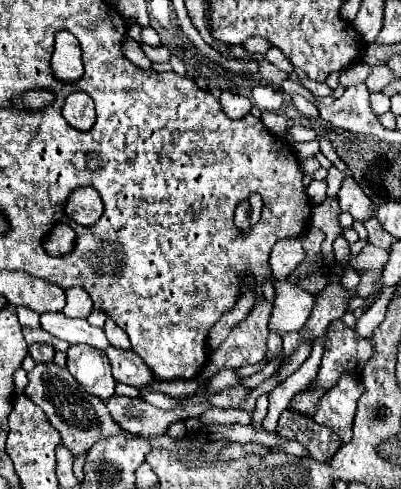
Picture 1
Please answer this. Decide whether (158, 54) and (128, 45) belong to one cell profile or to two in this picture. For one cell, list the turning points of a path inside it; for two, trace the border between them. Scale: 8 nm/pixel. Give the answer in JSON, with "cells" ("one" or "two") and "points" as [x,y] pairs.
{"cells":"two","points":[[141,45],[143,52],[147,55],[147,58],[149,58],[149,60],[152,63]]}

